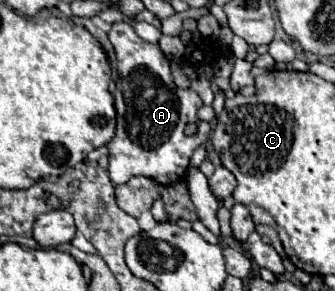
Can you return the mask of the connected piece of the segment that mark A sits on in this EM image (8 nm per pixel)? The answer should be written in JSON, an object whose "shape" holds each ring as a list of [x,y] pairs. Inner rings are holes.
{"shape":[[[128,22],[112,24],[108,34],[116,58],[118,58],[118,80],[116,80],[116,134],[108,144],[108,174],[114,184],[124,184],[132,176],[146,176],[160,184],[172,184],[186,176],[190,156],[194,150],[208,142],[210,124],[198,120],[198,108],[202,106],[200,96],[194,90],[182,90],[172,80],[170,62],[158,44],[142,40]],[[188,122],[198,124],[194,136],[186,136],[184,128]]]}

